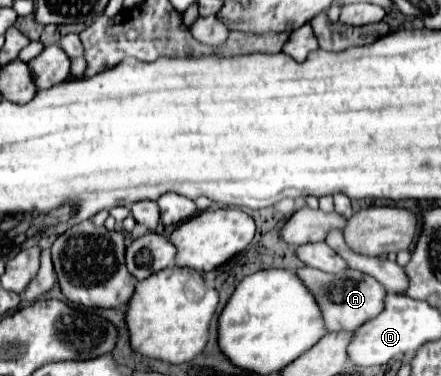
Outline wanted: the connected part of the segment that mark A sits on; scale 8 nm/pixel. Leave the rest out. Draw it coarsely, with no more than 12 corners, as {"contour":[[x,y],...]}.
{"contour":[[358,270],[294,272],[326,332],[352,332],[384,308],[386,290]]}

